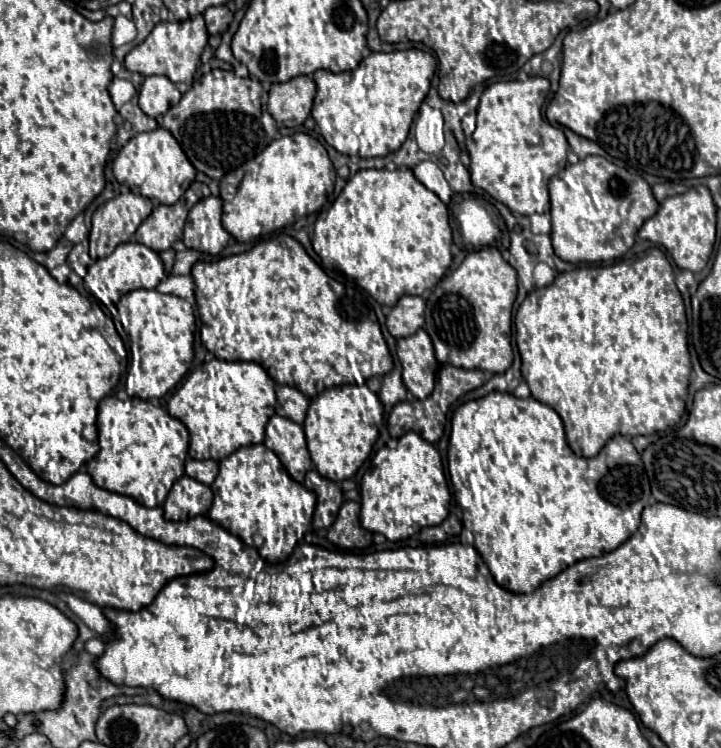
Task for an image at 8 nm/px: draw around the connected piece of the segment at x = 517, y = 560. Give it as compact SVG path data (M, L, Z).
M489 393L481 399L475 401L467 401L463 403L451 419L451 439L449 439L449 455L447 455L447 463L449 463L449 477L451 477L451 485L453 485L453 495L457 505L461 507L461 521L463 527L469 529L475 535L475 549L479 551L479 555L483 557L483 561L487 563L491 575L495 577L497 585L513 591L513 593L531 593L535 591L545 579L551 579L555 575L559 575L563 569L571 567L573 563L587 559L587 557L601 557L603 553L609 553L613 549L617 549L623 541L627 541L635 531L637 531L641 521L641 511L643 507L649 503L651 499L651 489L649 489L649 479L645 475L643 469L643 461L641 455L637 453L637 449L633 447L633 443L623 437L623 435L615 435L599 453L599 457L595 459L583 459L573 455L573 451L569 449L567 441L565 441L565 429L563 429L563 421L561 417L555 413L555 409L551 409L549 405L529 397L529 399L519 399L511 393Z

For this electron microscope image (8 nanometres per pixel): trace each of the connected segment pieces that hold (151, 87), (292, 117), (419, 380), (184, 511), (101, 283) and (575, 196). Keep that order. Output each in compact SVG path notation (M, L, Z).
M151 75L143 79L141 91L139 91L139 107L149 117L163 115L171 105L177 105L179 99L181 99L181 93L167 77Z
M305 75L287 83L273 83L269 91L269 113L285 127L299 127L311 113L313 97L315 83Z
M419 329L411 337L397 341L397 357L403 367L403 383L417 397L427 399L435 387L439 361L435 359L431 337Z
M185 475L179 481L175 481L163 503L165 517L167 521L187 521L197 515L207 515L211 501L211 487Z
M129 241L117 245L117 249L109 257L96 260L88 268L83 284L90 294L106 306L112 316L117 316L119 314L117 303L125 293L135 289L155 289L163 277L165 277L165 267L159 253L141 243Z
M589 155L559 171L549 181L549 195L553 249L557 257L569 263L621 259L633 247L643 221L653 217L659 209L659 203L643 177L597 155Z

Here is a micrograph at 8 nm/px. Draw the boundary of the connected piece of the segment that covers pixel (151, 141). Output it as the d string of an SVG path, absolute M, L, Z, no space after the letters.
M163 127L151 133L137 133L135 137L131 137L129 143L123 145L119 155L115 157L113 173L117 181L127 185L133 193L139 193L147 199L155 199L163 205L175 205L175 201L183 197L183 193L189 189L197 175L195 167L189 163L175 137Z

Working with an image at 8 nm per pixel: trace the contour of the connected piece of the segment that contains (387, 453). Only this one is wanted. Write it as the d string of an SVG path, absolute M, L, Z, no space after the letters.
M409 431L395 447L383 447L371 459L361 479L361 525L371 533L383 533L389 541L401 541L423 527L439 525L447 517L449 499L451 495L437 449Z

